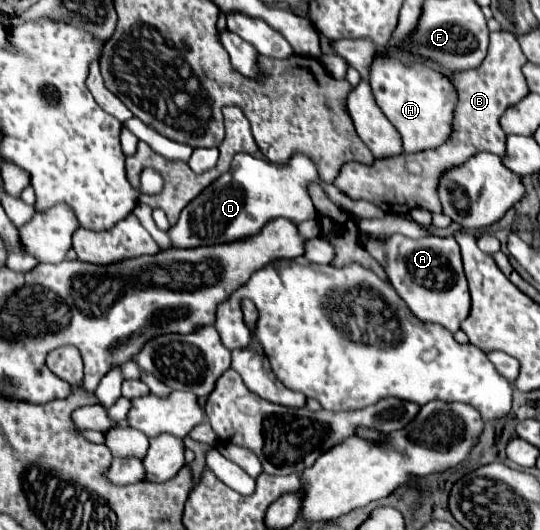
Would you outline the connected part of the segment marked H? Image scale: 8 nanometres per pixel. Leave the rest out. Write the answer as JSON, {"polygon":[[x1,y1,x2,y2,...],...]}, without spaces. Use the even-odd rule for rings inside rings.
{"polygon":[[373,59,369,83,377,105,401,133,405,153,439,147,451,135,453,115,459,99,453,81,447,75,441,75,427,65,407,67,395,63,395,59]]}

